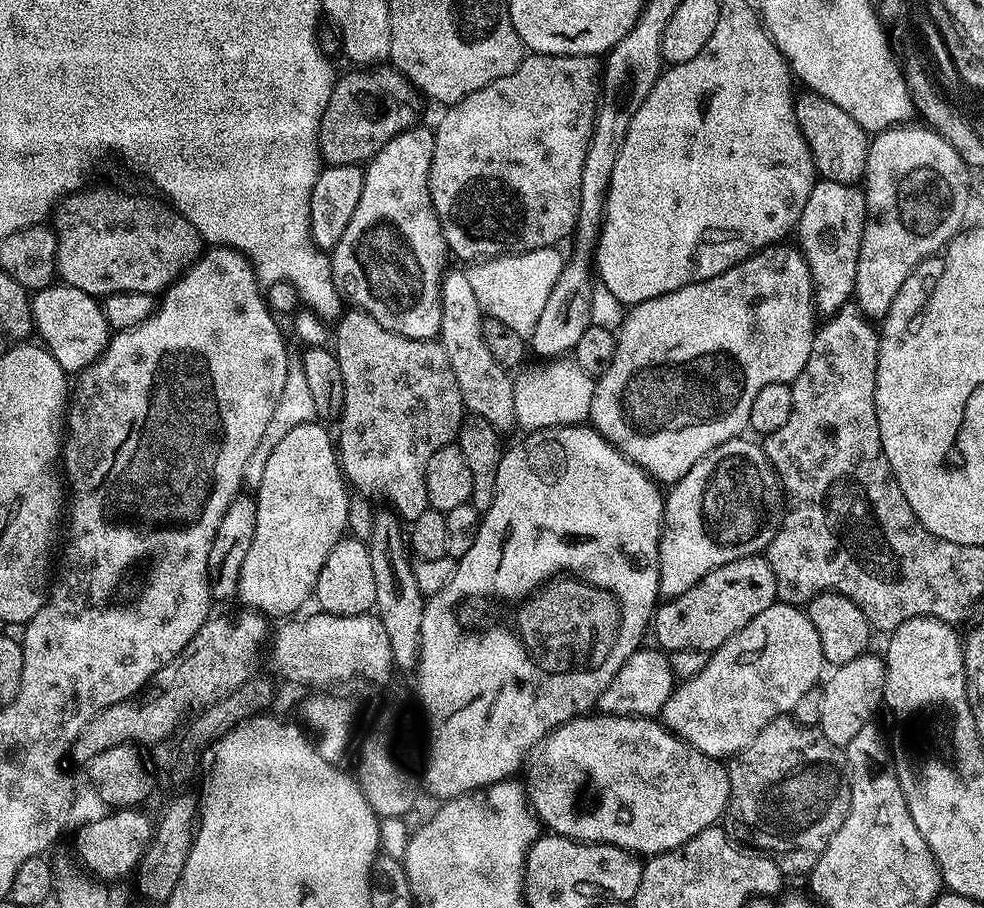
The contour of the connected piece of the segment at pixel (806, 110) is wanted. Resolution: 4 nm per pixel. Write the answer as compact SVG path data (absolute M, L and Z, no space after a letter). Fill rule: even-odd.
M804 90L801 93L801 96L799 93L794 100L796 121L808 143L809 151L812 152L817 173L826 180L856 184L866 170L869 133L865 132L861 124L854 122L854 118L850 118L846 110L834 106L834 102L822 98L817 92Z

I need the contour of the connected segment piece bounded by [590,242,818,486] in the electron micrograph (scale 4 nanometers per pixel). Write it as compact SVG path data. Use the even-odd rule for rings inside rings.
M780 242L775 246L761 248L755 256L748 257L741 264L735 264L730 270L718 274L709 280L697 284L687 284L670 294L662 294L658 298L650 298L641 304L631 305L623 317L623 323L618 328L616 350L610 366L601 372L596 380L594 398L590 406L590 424L597 432L607 437L616 448L619 448L629 459L640 464L642 468L661 485L671 486L680 480L694 462L701 460L710 450L722 446L722 442L735 440L740 431L748 428L750 406L754 406L754 397L762 386L767 384L792 384L802 374L806 366L806 358L810 358L812 343L818 327L818 309L812 285L812 274L804 254L799 247Z

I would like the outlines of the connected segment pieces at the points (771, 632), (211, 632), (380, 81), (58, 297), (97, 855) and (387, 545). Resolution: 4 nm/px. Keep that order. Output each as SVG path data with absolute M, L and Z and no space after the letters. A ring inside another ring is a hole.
M772 604L758 618L746 622L738 634L734 634L721 648L711 653L704 669L694 678L683 681L673 691L662 713L665 728L671 728L683 737L690 746L702 750L702 754L717 758L731 758L741 752L771 720L787 716L794 706L811 688L821 683L826 672L826 661L822 654L822 638L803 607L795 604Z
M243 611L234 613L232 617L213 615L169 664L152 675L143 691L131 700L103 708L97 716L90 718L72 745L71 759L86 766L94 754L102 754L102 750L110 750L110 746L153 746L167 740L193 714L218 703L257 675L260 644L270 640L270 620L262 612Z
M352 70L337 79L332 88L326 114L318 126L320 159L325 165L363 165L372 159L390 138L413 127L416 120L417 93L399 72L387 70L377 76L367 76L367 71Z
M54 282L49 288L39 289L31 297L30 303L35 335L40 335L39 343L47 348L65 374L83 372L104 353L110 339L110 329L97 297L69 284Z
M139 807L118 808L109 811L109 816L100 816L80 828L76 836L76 852L80 860L89 868L93 877L101 881L120 880L131 873L139 864L142 854L151 844L155 833L155 821Z
M387 514L388 516L380 516L376 520L376 525L372 528L372 540L370 539L370 566L374 566L374 594L376 595L376 606L374 609L375 615L379 616L382 626L386 626L386 638L390 638L390 654L392 655L393 665L397 669L400 668L404 672L415 673L420 667L420 635L422 634L422 614L424 613L424 605L426 598L422 594L422 590L418 590L418 581L414 578L414 570L412 569L412 560L409 559L410 552L406 547L406 532L402 527L401 521L396 519L393 515Z

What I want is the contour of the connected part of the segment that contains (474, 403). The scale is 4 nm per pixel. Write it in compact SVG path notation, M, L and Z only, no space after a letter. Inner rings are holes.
M466 271L443 273L440 282L440 305L442 306L442 322L438 342L446 350L450 358L450 366L454 370L454 378L458 378L458 390L462 390L465 409L471 415L486 418L490 426L507 430L516 424L514 414L514 380L509 369L503 368L490 354L490 346L486 346L484 337L484 321L486 315L478 304L477 295L467 278Z

